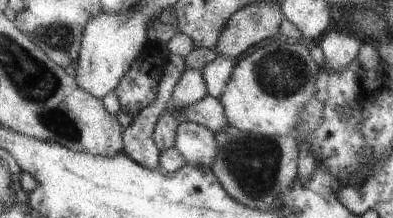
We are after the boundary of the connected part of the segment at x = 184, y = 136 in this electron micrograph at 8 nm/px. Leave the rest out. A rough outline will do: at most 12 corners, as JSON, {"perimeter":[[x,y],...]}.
{"perimeter":[[181,118],[175,147],[188,165],[213,171],[211,129]]}

